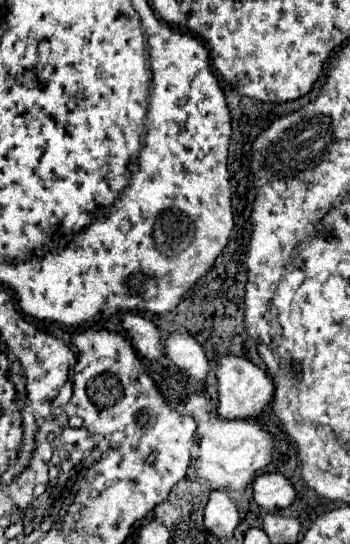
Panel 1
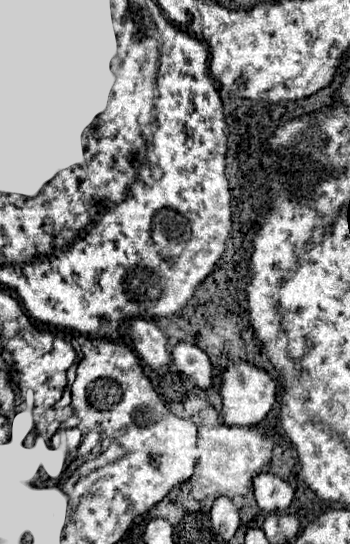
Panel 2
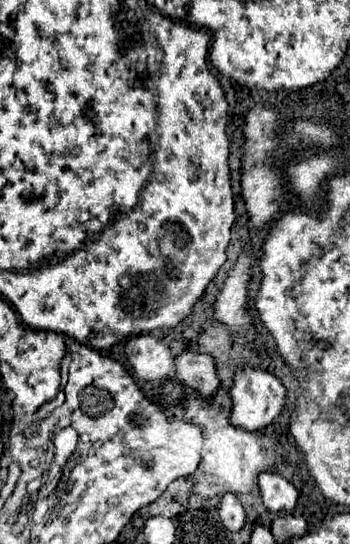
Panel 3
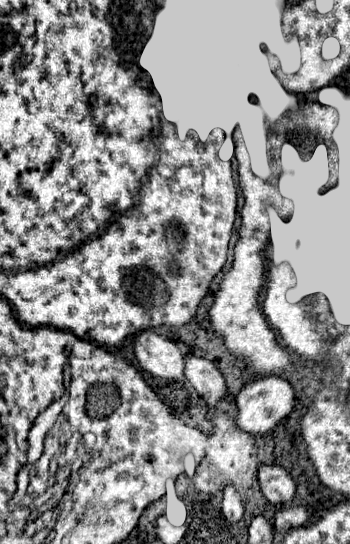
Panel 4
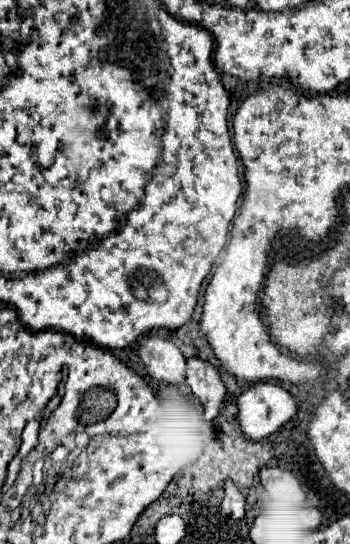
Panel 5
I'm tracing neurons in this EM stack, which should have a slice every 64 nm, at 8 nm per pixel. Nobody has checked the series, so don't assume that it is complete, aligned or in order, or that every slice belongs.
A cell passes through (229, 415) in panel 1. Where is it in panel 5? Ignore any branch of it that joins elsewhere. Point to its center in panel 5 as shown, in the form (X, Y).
(265, 409)

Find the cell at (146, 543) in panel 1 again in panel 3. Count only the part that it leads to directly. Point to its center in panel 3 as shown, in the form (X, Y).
(159, 530)

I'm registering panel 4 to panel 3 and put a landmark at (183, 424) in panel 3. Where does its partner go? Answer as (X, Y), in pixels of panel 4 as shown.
(187, 423)

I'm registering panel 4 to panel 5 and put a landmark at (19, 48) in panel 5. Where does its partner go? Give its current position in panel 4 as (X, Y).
(23, 40)

